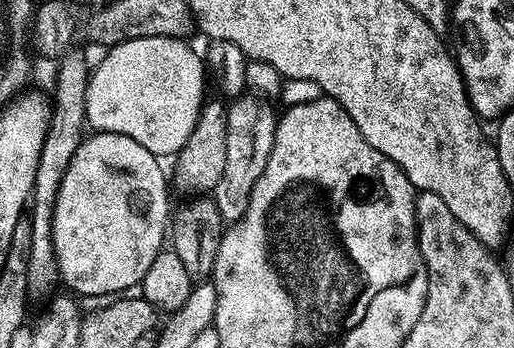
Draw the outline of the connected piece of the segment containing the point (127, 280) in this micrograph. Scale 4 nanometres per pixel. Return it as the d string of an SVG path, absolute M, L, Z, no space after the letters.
M93 132L88 135L80 144L74 155L71 156L71 162L67 166L67 170L59 184L57 199L54 201L53 220L52 220L52 237L54 260L57 262L57 272L60 281L65 281L70 286L68 289L74 295L81 294L113 294L109 296L117 296L122 292L129 290L140 283L141 278L147 272L147 268L151 266L151 260L155 260L155 256L163 248L164 240L167 238L167 227L171 222L171 210L169 214L169 196L165 188L167 186L167 174L161 171L158 155L147 152L147 148L143 148L143 144L135 144L135 140L131 140L131 136L119 136L118 134Z

